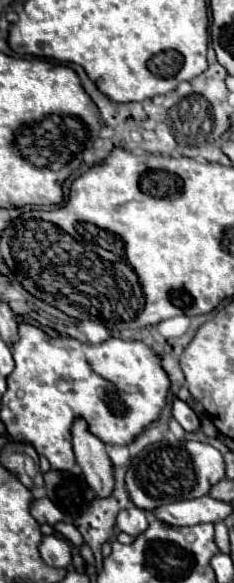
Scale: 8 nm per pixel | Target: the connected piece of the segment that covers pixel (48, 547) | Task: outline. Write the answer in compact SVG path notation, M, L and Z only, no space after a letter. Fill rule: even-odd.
M57 535L43 537L39 551L43 561L51 567L69 567L71 563L71 545Z

